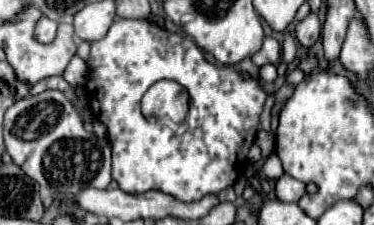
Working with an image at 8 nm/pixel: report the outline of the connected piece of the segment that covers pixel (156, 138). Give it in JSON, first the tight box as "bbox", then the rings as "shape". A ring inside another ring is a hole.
{"bbox":[86,18,266,202],"shape":[[[116,18],[110,32],[92,44],[88,70],[90,78],[86,82],[86,94],[90,98],[90,110],[108,128],[108,140],[112,146],[112,178],[124,192],[142,194],[148,190],[160,190],[184,202],[192,202],[206,194],[218,194],[238,180],[246,164],[246,154],[256,140],[260,114],[266,102],[266,92],[258,80],[244,80],[232,66],[214,66],[206,62],[202,50],[190,38],[162,30],[150,20],[122,18]],[[164,78],[182,84],[190,94],[190,112],[178,126],[176,136],[166,136],[166,128],[160,126],[156,118],[140,116],[142,96],[154,82]]]}

